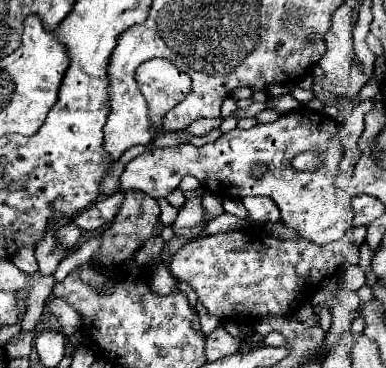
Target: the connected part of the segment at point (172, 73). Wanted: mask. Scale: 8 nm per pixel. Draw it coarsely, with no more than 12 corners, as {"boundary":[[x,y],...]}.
{"boundary":[[169,59],[139,65],[135,81],[149,105],[151,133],[191,91]]}

